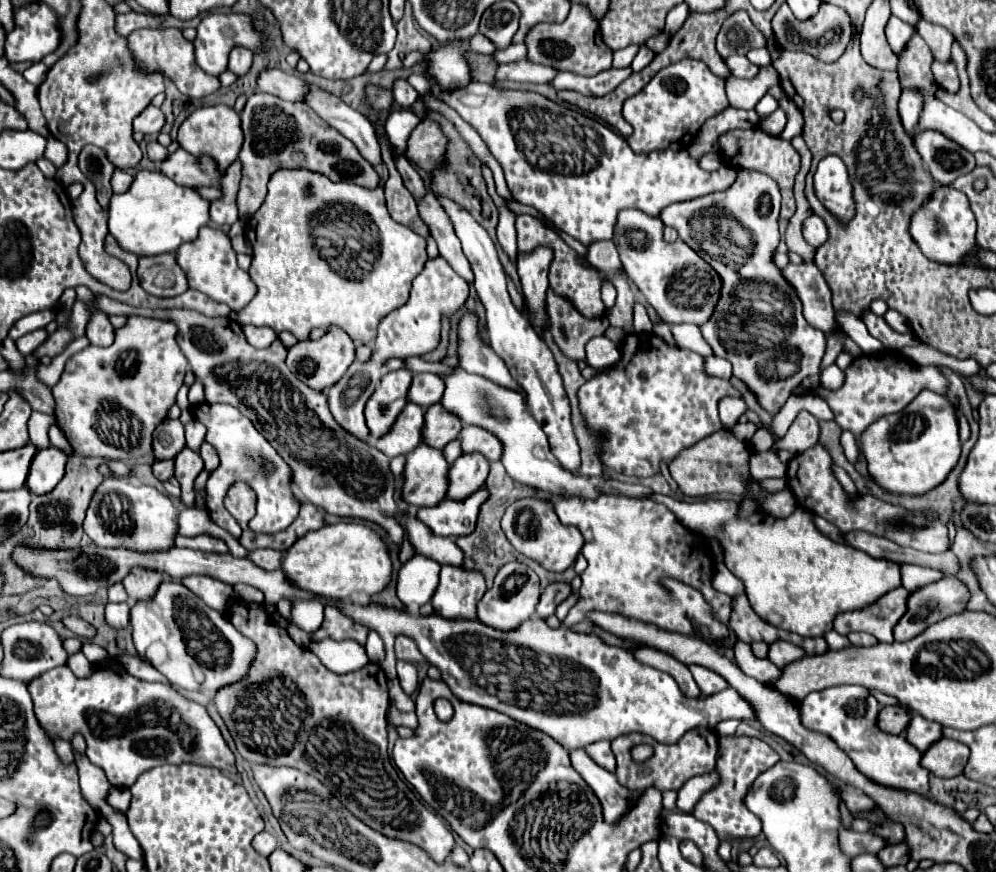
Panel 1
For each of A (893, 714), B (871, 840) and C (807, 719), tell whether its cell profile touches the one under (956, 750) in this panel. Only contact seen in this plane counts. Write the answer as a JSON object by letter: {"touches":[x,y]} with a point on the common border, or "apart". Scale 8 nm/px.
{"A":"apart","B":"apart","C":{"touches":[922,765]}}

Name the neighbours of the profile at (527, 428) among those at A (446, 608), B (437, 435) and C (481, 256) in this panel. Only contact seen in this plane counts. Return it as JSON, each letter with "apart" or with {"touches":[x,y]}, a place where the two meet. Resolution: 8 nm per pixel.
{"A":"apart","B":{"touches":[451,413]},"C":{"touches":[547,439]}}

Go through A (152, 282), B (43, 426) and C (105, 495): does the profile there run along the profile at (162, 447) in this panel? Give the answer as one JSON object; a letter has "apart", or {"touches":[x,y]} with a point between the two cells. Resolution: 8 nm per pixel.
{"A":"apart","B":"apart","C":"apart"}

